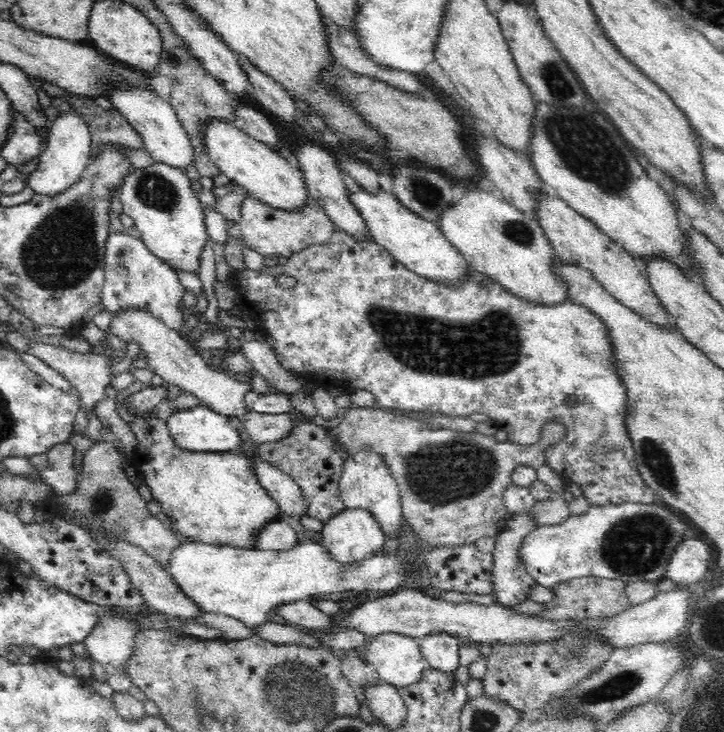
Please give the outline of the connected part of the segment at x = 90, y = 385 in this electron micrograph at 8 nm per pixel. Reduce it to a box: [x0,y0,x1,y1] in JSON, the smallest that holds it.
[29,336,117,433]

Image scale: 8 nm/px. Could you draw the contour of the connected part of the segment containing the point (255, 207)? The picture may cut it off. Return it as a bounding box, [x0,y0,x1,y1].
[238,194,334,257]

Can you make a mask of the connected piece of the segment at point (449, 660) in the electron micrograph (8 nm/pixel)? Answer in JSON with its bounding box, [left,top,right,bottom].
[418,632,459,675]

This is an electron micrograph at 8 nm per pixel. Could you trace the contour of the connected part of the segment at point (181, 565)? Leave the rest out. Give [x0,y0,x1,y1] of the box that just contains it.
[164,535,410,630]

